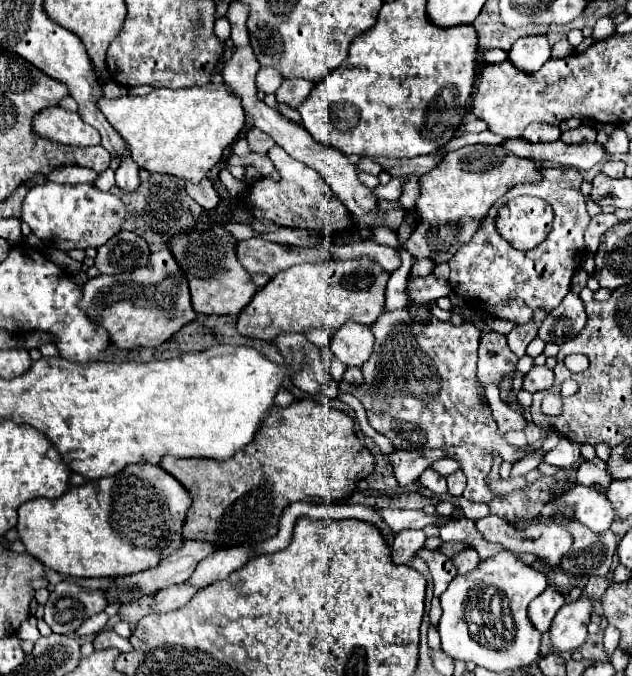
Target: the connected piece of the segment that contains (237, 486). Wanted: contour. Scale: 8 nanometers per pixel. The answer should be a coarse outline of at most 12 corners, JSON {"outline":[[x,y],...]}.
{"outline":[[337,398],[264,417],[228,461],[164,457],[184,539],[254,545],[372,475]]}

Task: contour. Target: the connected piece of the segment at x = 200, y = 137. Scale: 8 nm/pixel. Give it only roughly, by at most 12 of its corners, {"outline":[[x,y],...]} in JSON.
{"outline":[[222,83],[102,97],[138,167],[198,185],[246,119]]}

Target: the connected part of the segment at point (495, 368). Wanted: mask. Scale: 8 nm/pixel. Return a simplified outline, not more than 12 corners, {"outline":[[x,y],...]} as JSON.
{"outline":[[482,331],[478,383],[500,385],[518,357],[506,337]]}

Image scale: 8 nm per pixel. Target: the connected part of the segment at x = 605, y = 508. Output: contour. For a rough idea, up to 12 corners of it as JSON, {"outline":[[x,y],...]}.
{"outline":[[576,485],[552,505],[574,509],[574,519],[606,531],[614,511],[606,495]]}

